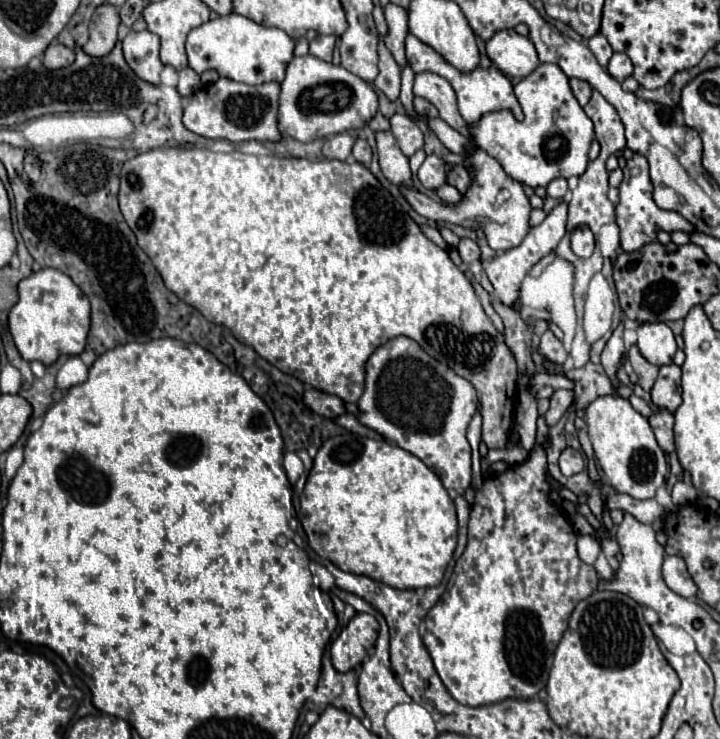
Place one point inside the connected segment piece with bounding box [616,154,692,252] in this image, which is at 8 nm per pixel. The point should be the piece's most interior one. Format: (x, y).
(638, 217)

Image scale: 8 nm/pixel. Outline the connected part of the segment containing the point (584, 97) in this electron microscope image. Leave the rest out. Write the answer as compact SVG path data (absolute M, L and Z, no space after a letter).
M572 78L572 80L570 80L570 86L572 86L572 92L574 92L576 100L578 100L582 106L586 106L588 100L590 100L590 96L592 96L592 88L588 86L588 82Z

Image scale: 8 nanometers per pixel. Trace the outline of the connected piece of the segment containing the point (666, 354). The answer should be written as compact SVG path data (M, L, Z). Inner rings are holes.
M644 322L638 328L638 350L640 354L652 362L654 366L672 364L672 356L676 354L674 332L666 322Z

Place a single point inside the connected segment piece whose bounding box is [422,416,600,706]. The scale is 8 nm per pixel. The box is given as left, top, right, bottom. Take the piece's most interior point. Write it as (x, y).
(492, 635)

